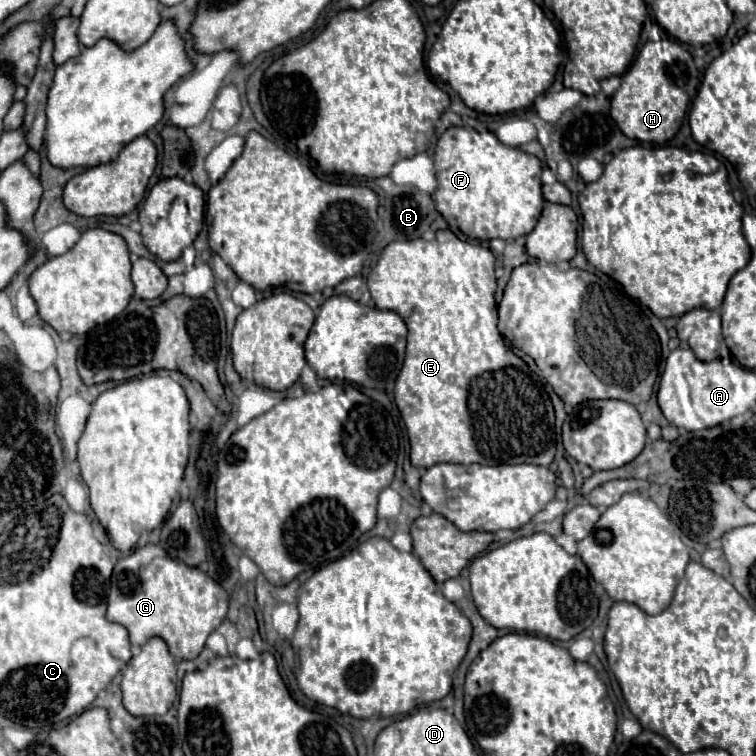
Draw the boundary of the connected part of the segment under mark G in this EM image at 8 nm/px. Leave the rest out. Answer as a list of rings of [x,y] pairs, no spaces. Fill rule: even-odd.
[[[146,544],[116,562],[110,578],[108,612],[110,622],[122,624],[130,632],[130,644],[142,646],[148,638],[162,638],[178,660],[196,658],[210,632],[214,632],[228,612],[228,594],[202,570],[172,560],[160,546]]]

